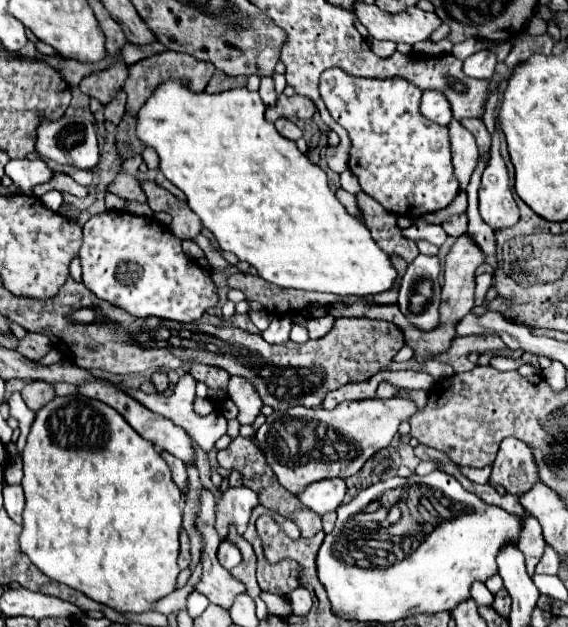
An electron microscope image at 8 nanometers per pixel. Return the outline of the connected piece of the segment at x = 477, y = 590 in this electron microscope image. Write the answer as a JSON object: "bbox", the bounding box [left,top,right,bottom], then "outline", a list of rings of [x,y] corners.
{"bbox":[471,583,493,605],"outline":[[[473,583],[471,587],[471,597],[477,605],[491,605],[493,603],[493,595],[489,593],[487,587],[483,587],[481,583]]]}

